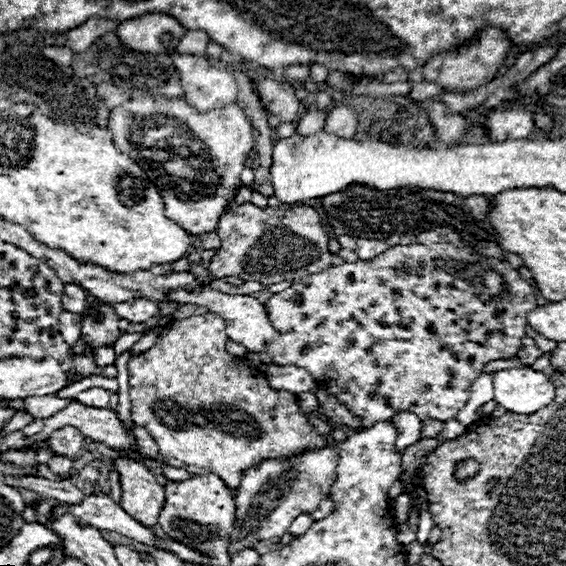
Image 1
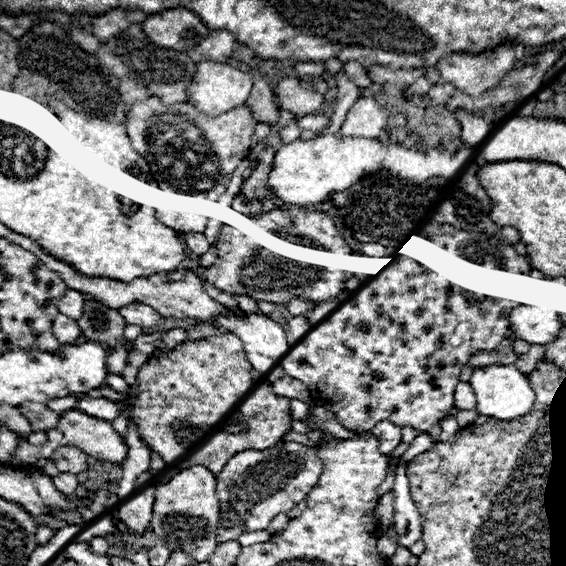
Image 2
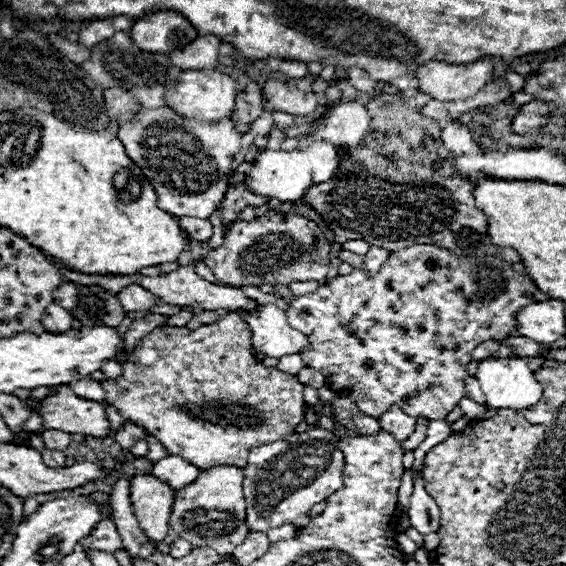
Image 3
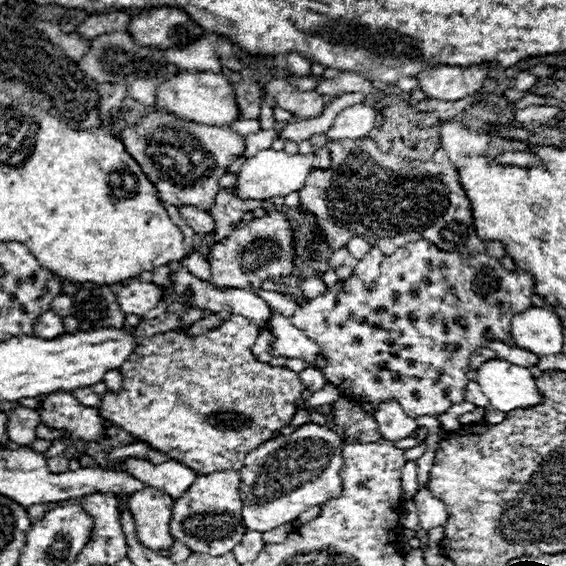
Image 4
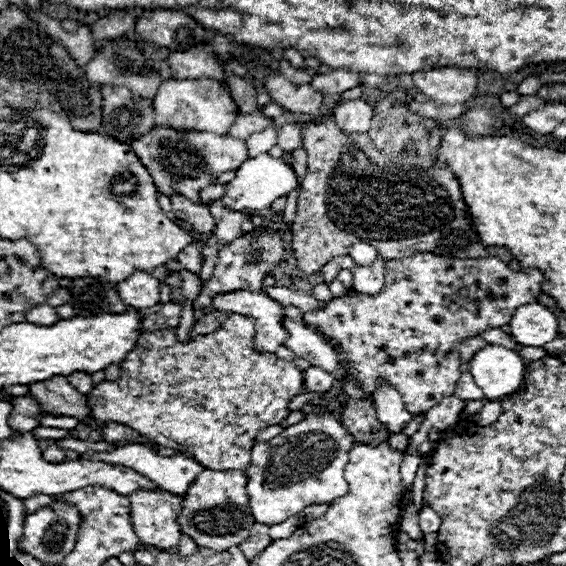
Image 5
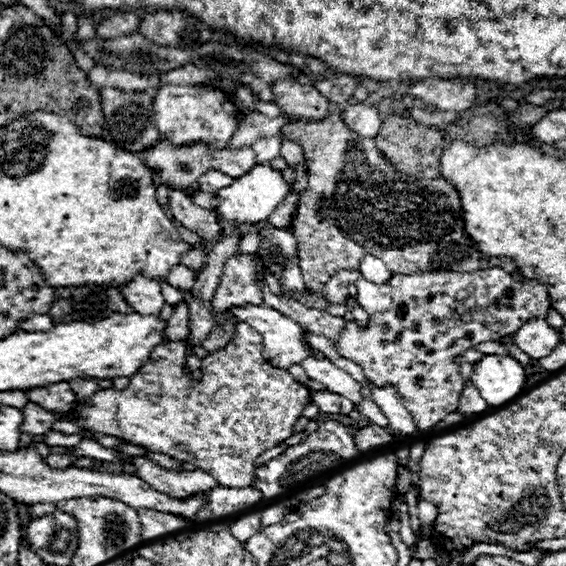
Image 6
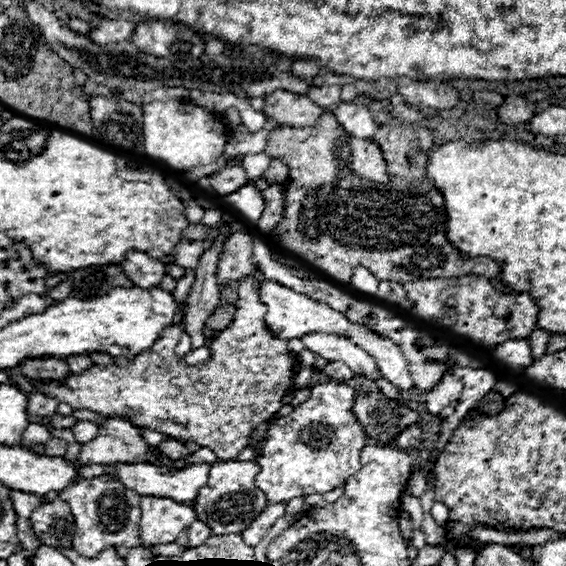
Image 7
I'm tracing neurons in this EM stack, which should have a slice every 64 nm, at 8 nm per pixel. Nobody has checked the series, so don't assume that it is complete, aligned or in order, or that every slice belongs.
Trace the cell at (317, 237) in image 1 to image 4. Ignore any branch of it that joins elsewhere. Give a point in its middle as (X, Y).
(258, 250)

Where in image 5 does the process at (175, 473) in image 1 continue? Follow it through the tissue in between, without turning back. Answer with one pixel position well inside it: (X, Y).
(176, 474)

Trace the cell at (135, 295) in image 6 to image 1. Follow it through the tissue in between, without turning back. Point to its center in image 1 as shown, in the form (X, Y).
(138, 311)

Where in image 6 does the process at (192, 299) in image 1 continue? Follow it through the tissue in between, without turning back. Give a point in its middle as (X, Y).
(318, 369)

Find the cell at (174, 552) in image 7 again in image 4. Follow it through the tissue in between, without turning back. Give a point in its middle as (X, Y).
(108, 545)

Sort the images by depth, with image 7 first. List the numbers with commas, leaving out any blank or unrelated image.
7, 6, 5, 4, 3, 2, 1

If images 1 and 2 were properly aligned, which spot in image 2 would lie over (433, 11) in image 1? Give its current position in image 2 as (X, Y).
(449, 5)

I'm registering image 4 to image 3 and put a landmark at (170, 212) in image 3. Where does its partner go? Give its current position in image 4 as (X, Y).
(168, 210)

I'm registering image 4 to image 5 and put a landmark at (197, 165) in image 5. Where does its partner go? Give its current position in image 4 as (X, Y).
(196, 162)

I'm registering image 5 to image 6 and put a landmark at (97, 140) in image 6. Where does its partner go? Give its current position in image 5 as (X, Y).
(95, 136)

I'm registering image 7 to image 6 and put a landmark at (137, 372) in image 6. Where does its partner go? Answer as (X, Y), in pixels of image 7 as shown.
(136, 352)

